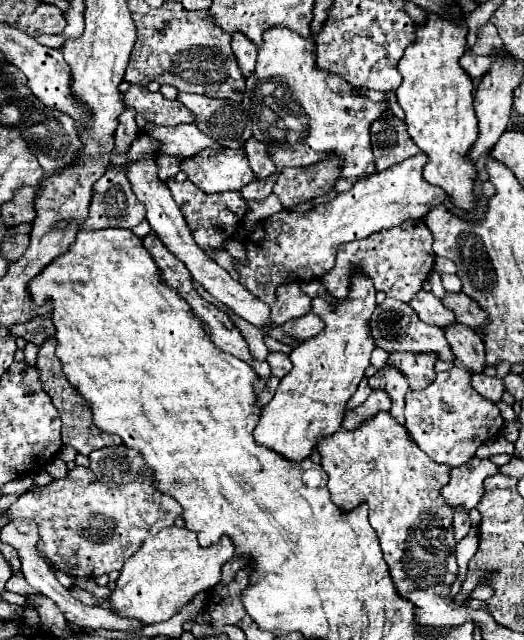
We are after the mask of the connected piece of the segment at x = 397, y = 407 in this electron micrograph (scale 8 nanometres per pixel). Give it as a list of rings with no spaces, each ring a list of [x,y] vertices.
[[[383,366],[381,370],[377,370],[375,376],[371,376],[369,386],[373,390],[385,390],[391,398],[391,410],[389,414],[405,426],[405,416],[403,416],[403,408],[405,408],[405,394],[409,390],[407,380],[403,380],[403,376],[399,376],[399,372],[395,372],[395,368],[387,368]]]

